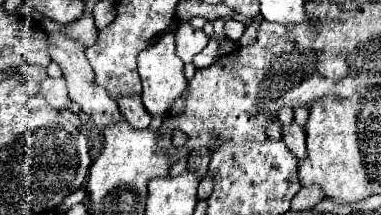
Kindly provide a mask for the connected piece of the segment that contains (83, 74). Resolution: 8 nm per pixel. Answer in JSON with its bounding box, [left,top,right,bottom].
[48,33,124,133]

